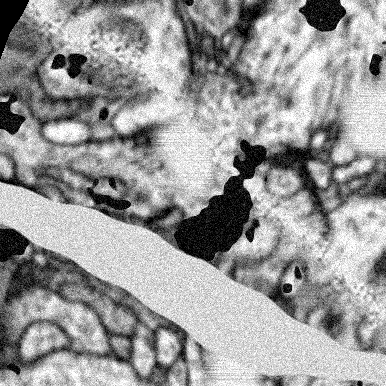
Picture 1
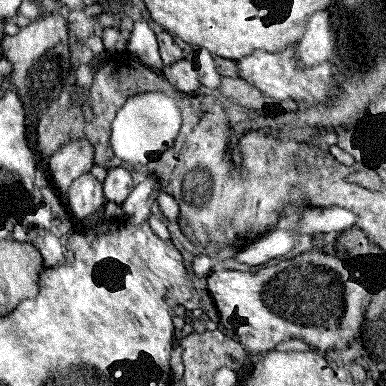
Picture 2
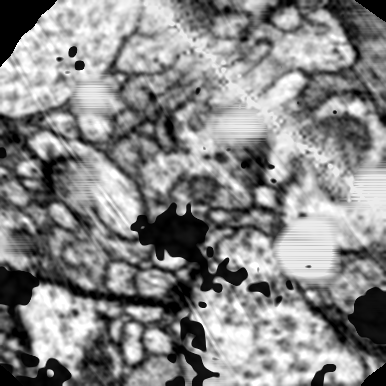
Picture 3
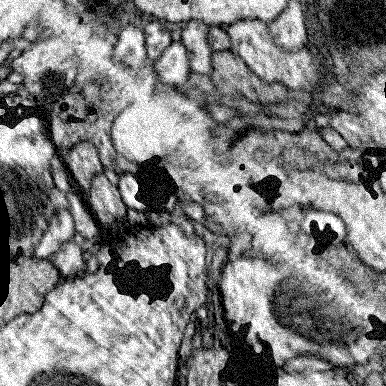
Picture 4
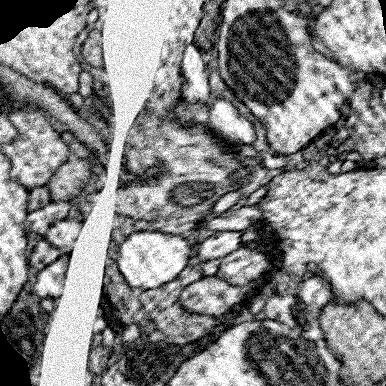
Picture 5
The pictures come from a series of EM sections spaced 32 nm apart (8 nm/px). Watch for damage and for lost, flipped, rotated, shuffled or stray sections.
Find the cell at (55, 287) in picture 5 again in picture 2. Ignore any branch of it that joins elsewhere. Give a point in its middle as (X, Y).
(144, 44)

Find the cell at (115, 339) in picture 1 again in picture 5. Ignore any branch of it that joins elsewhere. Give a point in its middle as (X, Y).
(40, 196)

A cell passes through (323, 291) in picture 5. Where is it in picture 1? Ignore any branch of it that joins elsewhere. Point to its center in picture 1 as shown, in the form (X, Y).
(343, 153)

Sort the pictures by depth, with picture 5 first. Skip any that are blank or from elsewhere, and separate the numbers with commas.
5, 2, 4, 3, 1

